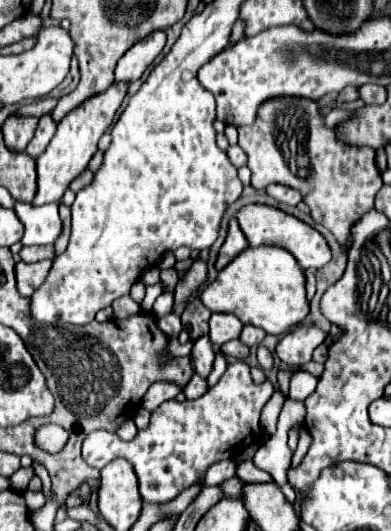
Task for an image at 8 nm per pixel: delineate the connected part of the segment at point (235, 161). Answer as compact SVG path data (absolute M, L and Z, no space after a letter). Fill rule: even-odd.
M232 145L232 147L228 147L228 157L230 157L230 161L232 161L232 165L234 167L242 167L242 165L246 165L246 159L248 159L248 155L238 147L238 145Z

